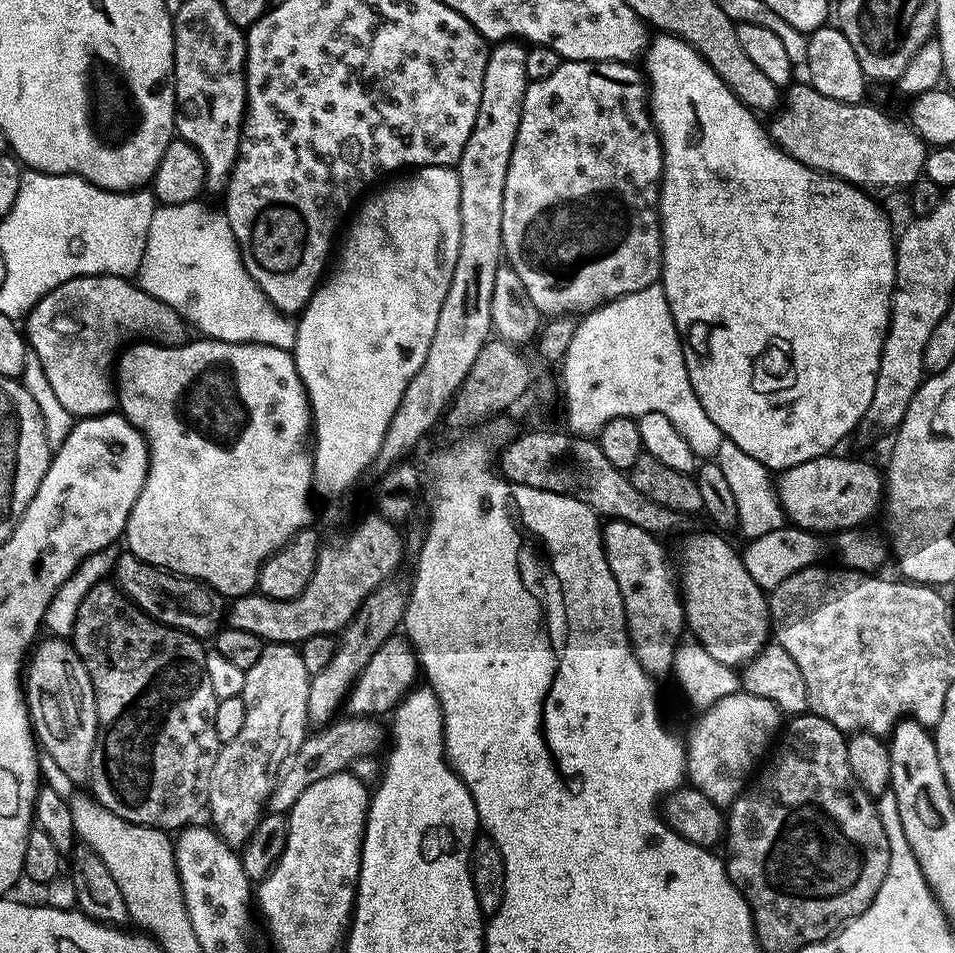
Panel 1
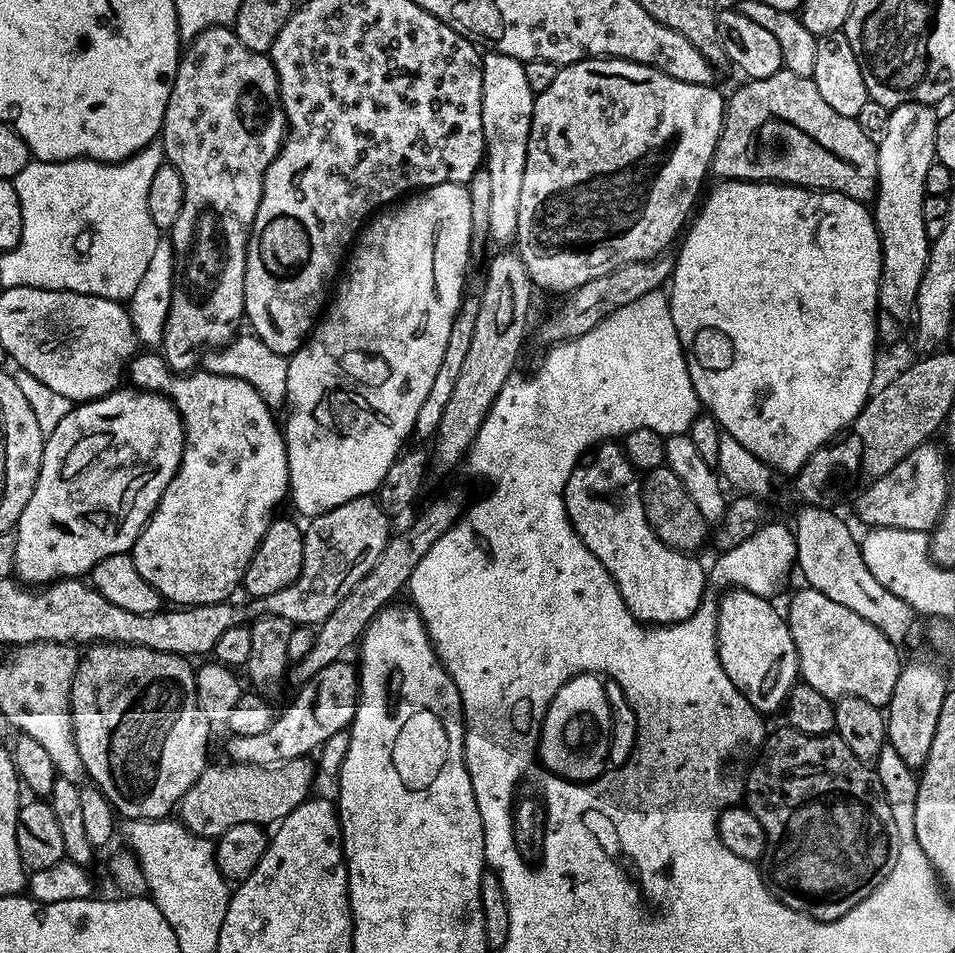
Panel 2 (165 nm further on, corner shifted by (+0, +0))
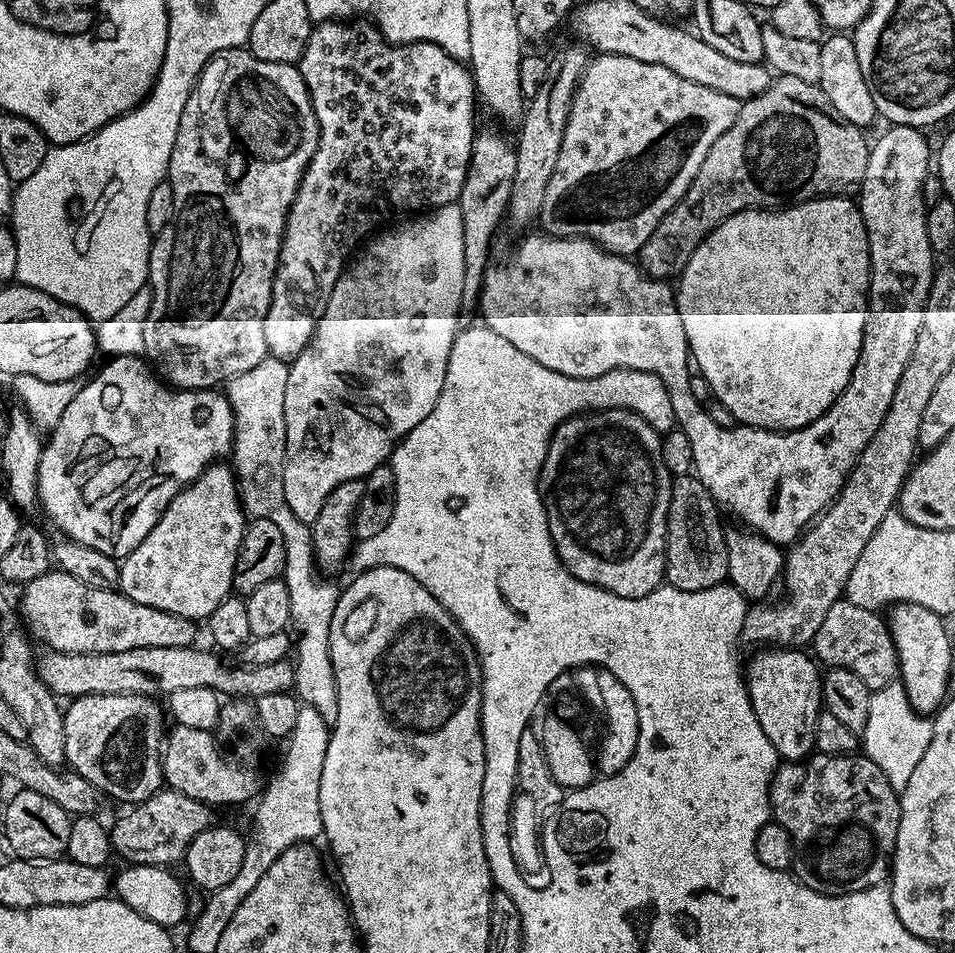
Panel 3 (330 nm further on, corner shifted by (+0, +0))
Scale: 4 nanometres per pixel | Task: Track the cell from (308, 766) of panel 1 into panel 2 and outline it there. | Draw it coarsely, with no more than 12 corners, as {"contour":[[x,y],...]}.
{"contour":[[309,757],[209,763],[178,805],[194,835],[272,826],[309,799]]}

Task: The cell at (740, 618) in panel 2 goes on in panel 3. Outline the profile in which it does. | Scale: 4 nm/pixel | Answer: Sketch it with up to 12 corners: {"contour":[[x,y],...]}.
{"contour":[[769,647],[746,683],[781,761],[807,760],[822,711],[807,651]]}

